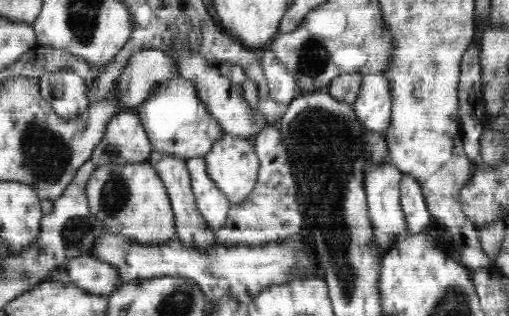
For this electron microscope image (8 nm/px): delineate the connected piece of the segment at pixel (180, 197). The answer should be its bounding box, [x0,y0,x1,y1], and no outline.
[148,151,216,248]

